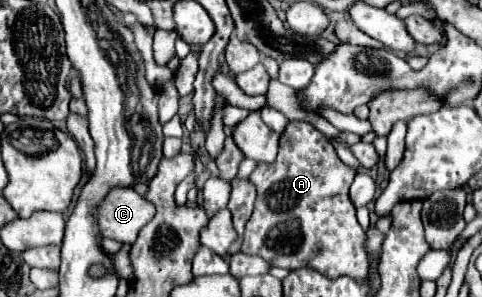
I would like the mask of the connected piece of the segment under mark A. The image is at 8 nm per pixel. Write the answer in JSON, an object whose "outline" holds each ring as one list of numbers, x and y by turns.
{"outline":[[291,121,279,141,279,155,273,163,259,163,251,173,251,181,257,187,257,201,253,215,245,225,241,251,247,255,259,255,275,267,297,269,313,267,331,279,339,275,351,275,355,279,365,279,367,275,367,253,365,253,365,231,361,229,355,205,351,203,347,191,353,183,355,171,347,167,333,151,329,139,317,131,311,123]]}

